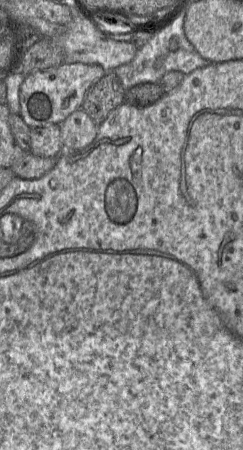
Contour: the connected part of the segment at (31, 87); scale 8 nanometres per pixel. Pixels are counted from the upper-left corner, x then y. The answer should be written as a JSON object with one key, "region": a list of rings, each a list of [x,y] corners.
{"region":[[[63,63],[26,75],[20,87],[20,116],[30,128],[61,124],[71,113],[81,109],[89,87],[107,72],[98,64]]]}

